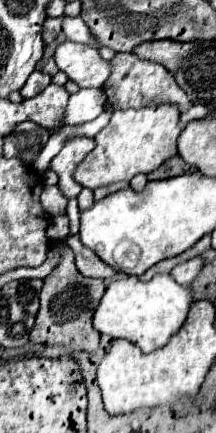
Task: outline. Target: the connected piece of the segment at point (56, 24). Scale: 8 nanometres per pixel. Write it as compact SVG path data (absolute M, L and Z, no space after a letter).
M47 17L44 21L44 43L52 43L62 31L62 17Z

